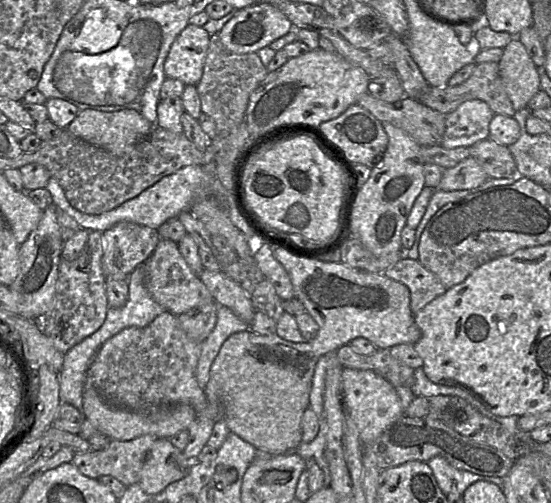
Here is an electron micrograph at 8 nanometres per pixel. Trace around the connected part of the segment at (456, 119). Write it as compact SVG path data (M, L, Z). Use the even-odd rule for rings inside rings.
M466 101L445 116L445 133L440 146L470 147L489 139L489 124L494 113L484 101Z

